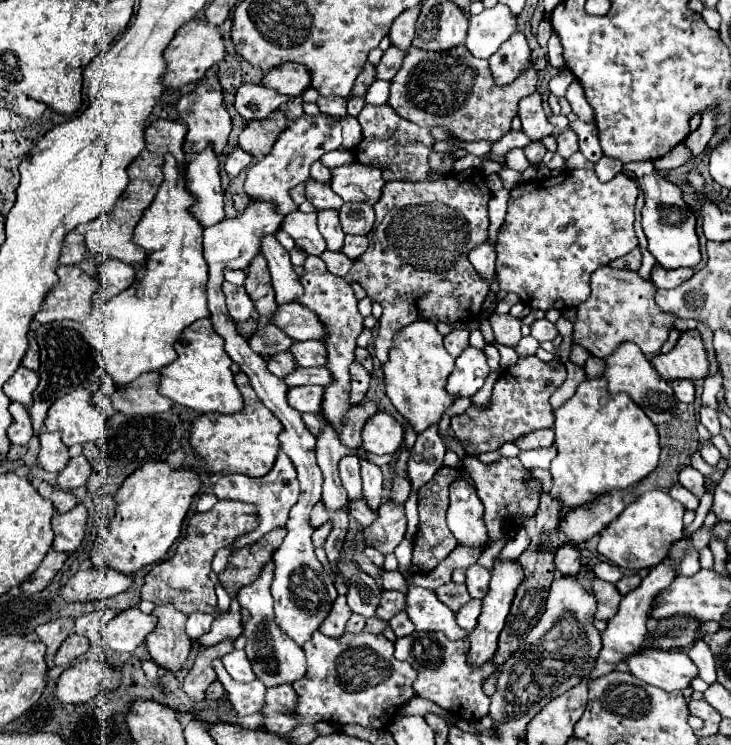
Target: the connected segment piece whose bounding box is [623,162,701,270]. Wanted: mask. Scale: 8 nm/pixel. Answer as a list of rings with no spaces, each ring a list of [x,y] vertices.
[[[631,162],[625,164],[623,168],[631,170],[637,176],[639,188],[645,194],[643,230],[649,240],[649,252],[655,256],[655,260],[667,270],[697,266],[701,260],[701,252],[699,252],[699,238],[695,234],[695,216],[687,208],[679,186],[667,182],[661,174],[657,174],[653,162]]]

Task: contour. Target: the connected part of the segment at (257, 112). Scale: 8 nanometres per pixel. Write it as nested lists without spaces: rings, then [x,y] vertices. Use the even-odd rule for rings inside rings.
[[[241,84],[235,94],[235,110],[249,120],[263,120],[273,110],[281,108],[289,96],[279,94],[273,88],[265,88],[261,84]]]

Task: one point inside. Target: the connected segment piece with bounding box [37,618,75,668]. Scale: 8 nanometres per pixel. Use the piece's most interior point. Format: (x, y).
(53, 633)

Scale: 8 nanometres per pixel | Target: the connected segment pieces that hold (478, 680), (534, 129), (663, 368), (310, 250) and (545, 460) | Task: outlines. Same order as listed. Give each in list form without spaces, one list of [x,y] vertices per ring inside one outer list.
[[[413,632],[409,636],[397,638],[395,656],[399,660],[407,660],[419,672],[413,684],[417,696],[439,704],[461,720],[477,722],[489,712],[489,696],[483,692],[481,684],[489,674],[493,674],[495,666],[493,662],[487,662],[483,668],[473,670],[467,664],[467,648],[469,640],[451,642],[439,632]]]
[[[533,92],[531,96],[523,98],[519,104],[519,118],[523,124],[523,132],[531,140],[541,140],[553,132],[553,126],[547,122],[547,116],[541,106],[541,94]]]
[[[687,330],[681,334],[675,348],[667,354],[657,354],[651,358],[653,368],[665,378],[689,378],[689,380],[705,380],[709,374],[709,360],[697,330]]]
[[[293,212],[287,214],[283,220],[281,230],[285,230],[297,244],[297,248],[305,250],[307,254],[323,254],[327,250],[325,240],[317,228],[317,212]]]
[[[539,448],[539,450],[531,450],[531,452],[521,452],[519,460],[521,464],[531,470],[531,468],[549,468],[551,460],[557,456],[557,448]]]

